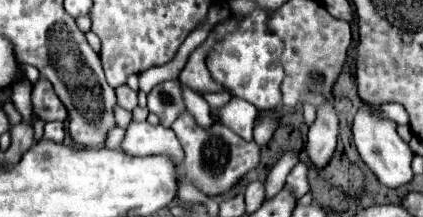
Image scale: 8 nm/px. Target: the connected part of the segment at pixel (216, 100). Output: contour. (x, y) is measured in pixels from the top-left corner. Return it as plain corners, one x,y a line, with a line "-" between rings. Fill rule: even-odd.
215,92
215,94
205,94
203,96
205,100
207,100
207,104
209,104
209,108
211,108
211,118
213,118
213,122
217,124
221,124
221,120
219,120
219,116
215,114
219,108
223,108
229,100
231,100
231,94
227,94
227,92

